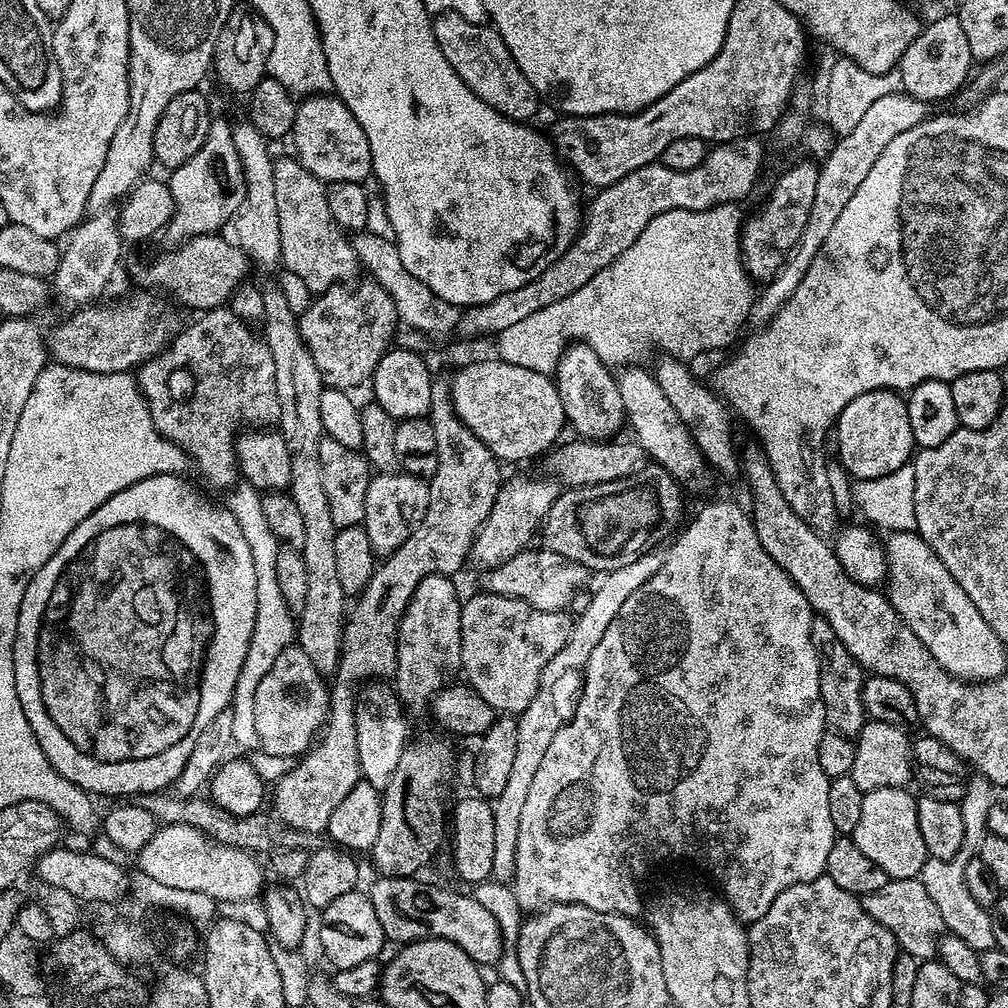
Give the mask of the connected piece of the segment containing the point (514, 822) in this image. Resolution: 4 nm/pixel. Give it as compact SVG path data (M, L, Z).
M569 644L562 646L558 654L546 664L539 678L538 692L533 702L516 718L518 726L517 750L514 753L509 779L506 781L502 794L496 796L492 802L494 814L494 855L493 871L491 877L497 882L508 882L516 873L516 856L518 844L518 827L521 825L523 807L526 806L527 795L530 794L531 783L542 766L543 756L554 742L558 730L566 723L566 712L562 708L562 694L564 689L574 689L574 692L583 689L584 670L589 664L593 646L584 644Z

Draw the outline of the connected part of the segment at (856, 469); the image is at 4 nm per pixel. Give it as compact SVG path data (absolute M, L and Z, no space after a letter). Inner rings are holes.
M891 388L870 390L870 394L858 394L854 402L840 412L834 425L838 457L853 481L882 478L907 465L913 459L917 447L910 430L908 401L899 391Z

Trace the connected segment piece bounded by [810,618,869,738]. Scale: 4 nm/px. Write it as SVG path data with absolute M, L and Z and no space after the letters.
M823 618L813 619L810 626L810 642L814 642L814 654L820 667L820 693L827 727L833 733L854 738L869 721L868 711L862 702L862 686L866 673L850 654L850 650L842 646L842 638L834 634L834 626L830 626L830 622L826 622Z

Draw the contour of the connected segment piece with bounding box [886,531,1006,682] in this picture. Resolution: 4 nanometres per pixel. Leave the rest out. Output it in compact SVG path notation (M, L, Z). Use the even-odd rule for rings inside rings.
M915 531L893 532L886 540L886 595L898 614L934 654L938 666L965 682L995 680L1006 670L1006 646L970 602L954 574L946 570L934 550ZM888 586L888 588L887 588Z

